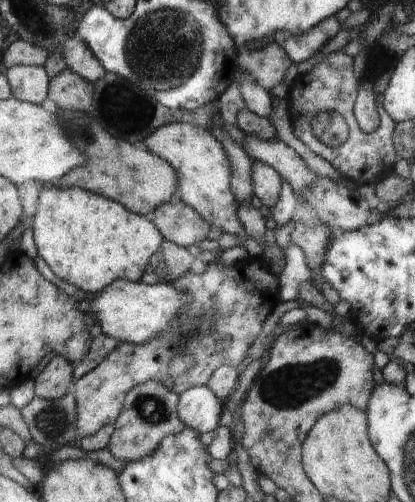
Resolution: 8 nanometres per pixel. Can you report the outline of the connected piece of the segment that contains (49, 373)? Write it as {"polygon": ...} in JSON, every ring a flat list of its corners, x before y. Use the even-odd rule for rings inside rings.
{"polygon":[[56,355,35,378,35,396,51,401,62,398,70,380,72,366,63,356]]}

